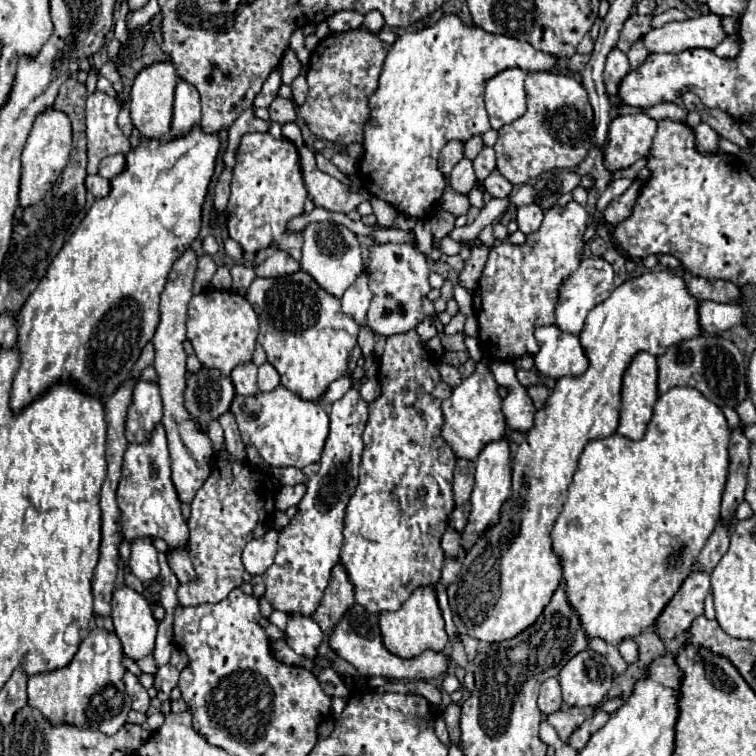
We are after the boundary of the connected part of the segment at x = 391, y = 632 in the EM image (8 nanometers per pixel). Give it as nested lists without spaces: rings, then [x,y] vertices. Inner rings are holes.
[[[431,586],[417,588],[409,596],[409,600],[403,602],[403,606],[399,610],[381,612],[379,614],[379,628],[381,628],[385,648],[399,658],[415,658],[425,650],[443,652],[447,642],[449,642],[447,634],[445,634],[443,616],[441,616],[439,604],[437,604],[437,596],[435,596],[435,590]]]

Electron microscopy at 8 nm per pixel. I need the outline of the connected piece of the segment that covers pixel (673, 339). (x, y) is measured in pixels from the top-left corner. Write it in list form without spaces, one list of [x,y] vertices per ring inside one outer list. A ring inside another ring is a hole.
[[[649,272],[625,280],[605,302],[597,304],[589,312],[585,328],[579,334],[581,346],[589,360],[587,372],[575,380],[557,380],[545,406],[537,410],[535,426],[525,434],[525,440],[513,458],[511,498],[505,502],[499,520],[477,538],[471,550],[467,550],[457,580],[447,588],[453,622],[459,634],[467,634],[483,642],[501,642],[521,634],[541,616],[561,584],[561,566],[551,550],[549,534],[567,500],[567,490],[573,482],[579,456],[591,440],[601,440],[615,434],[621,406],[621,378],[633,356],[643,350],[653,356],[661,356],[669,346],[701,334],[697,322],[697,304],[699,302],[689,296],[681,276],[669,272]]]

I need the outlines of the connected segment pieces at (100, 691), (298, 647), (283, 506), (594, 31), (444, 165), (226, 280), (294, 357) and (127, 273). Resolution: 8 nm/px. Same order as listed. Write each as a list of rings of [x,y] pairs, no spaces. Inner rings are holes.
[[[93,628],[89,632],[89,636],[79,644],[79,652],[75,654],[75,658],[61,670],[57,668],[53,672],[29,676],[27,694],[29,694],[29,704],[41,710],[43,716],[49,718],[53,724],[65,722],[83,728],[97,728],[103,734],[111,736],[125,726],[127,714],[131,710],[131,698],[125,692],[125,684],[123,684],[125,654],[119,636],[115,632],[103,630],[107,638],[107,650],[99,654],[93,648],[97,632],[101,630]]]
[[[289,616],[287,628],[285,628],[285,640],[299,656],[309,658],[309,660],[317,658],[323,638],[325,638],[325,634],[311,618]]]
[[[295,484],[295,486],[283,486],[275,498],[275,506],[277,510],[287,510],[292,506],[297,506],[299,500],[305,496],[307,492],[307,486],[305,484]]]
[[[597,18],[591,28],[591,32],[587,32],[587,34],[583,36],[581,44],[577,46],[577,52],[579,52],[579,54],[591,54],[594,42],[599,35],[599,29],[600,29],[600,18]]]
[[[453,140],[449,142],[443,150],[441,150],[441,156],[439,156],[439,170],[443,172],[443,176],[451,174],[453,166],[463,158],[463,144]]]
[[[219,266],[209,286],[211,286],[211,288],[217,288],[217,290],[221,290],[221,286],[229,286],[229,288],[231,288],[231,274],[229,274],[229,268]]]
[[[307,272],[281,278],[255,278],[245,298],[259,316],[259,338],[267,362],[279,372],[281,384],[303,400],[319,400],[325,388],[345,376],[347,358],[357,344],[359,324],[343,314],[341,302],[323,290]]]
[[[195,124],[189,132],[171,140],[141,138],[141,144],[125,154],[125,170],[111,178],[111,192],[95,200],[21,308],[21,332],[17,336],[21,366],[11,390],[11,408],[15,412],[59,380],[75,380],[83,392],[101,400],[107,400],[127,380],[129,370],[159,324],[159,294],[167,284],[167,276],[175,260],[199,236],[201,208],[219,148],[219,134],[207,134]]]

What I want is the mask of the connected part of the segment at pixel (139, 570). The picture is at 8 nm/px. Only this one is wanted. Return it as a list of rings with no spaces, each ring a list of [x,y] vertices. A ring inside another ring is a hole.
[[[141,538],[131,542],[131,558],[129,558],[131,572],[143,582],[143,586],[151,586],[159,580],[161,568],[157,560],[157,550],[151,544],[151,538]]]

